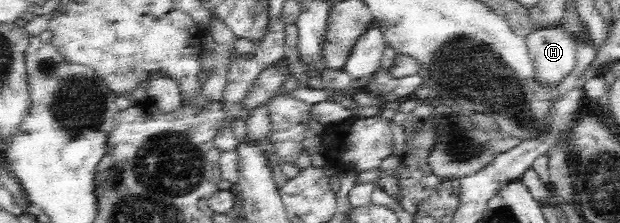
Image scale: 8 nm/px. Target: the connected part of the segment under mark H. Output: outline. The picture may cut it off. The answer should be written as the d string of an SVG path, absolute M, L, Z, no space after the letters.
M561 27L543 28L526 39L533 60L534 83L555 88L575 67L576 40Z

